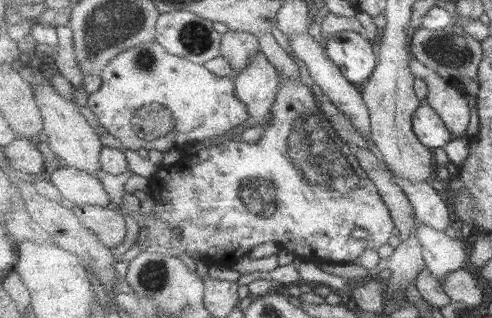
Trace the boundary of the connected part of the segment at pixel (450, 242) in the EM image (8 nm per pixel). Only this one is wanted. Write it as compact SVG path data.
M416 224L417 237L423 245L423 256L432 276L445 280L447 274L466 268L467 252L465 244L470 244L462 237L449 237L444 232L425 224Z

